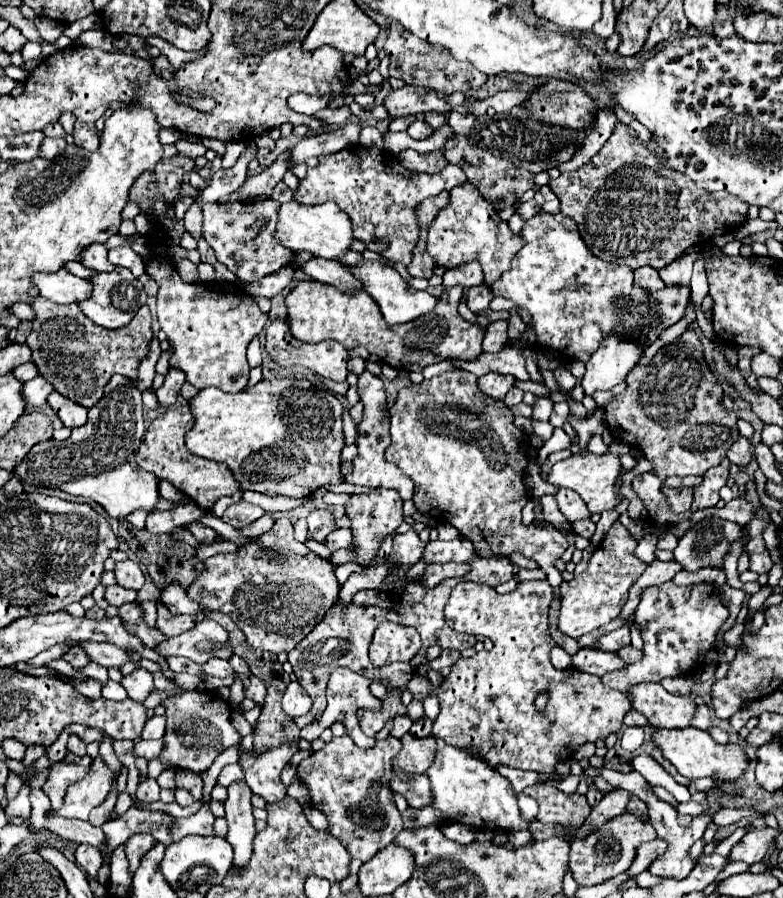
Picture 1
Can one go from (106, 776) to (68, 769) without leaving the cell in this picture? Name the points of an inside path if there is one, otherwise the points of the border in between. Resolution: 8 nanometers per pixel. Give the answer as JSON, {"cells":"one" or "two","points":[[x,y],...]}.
{"cells":"two","points":[[55,813],[64,804],[64,797],[68,787],[74,785],[76,781],[80,781],[80,779],[83,779],[88,774],[93,760]]}

